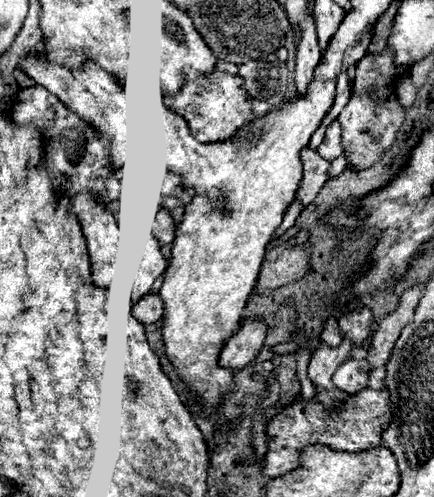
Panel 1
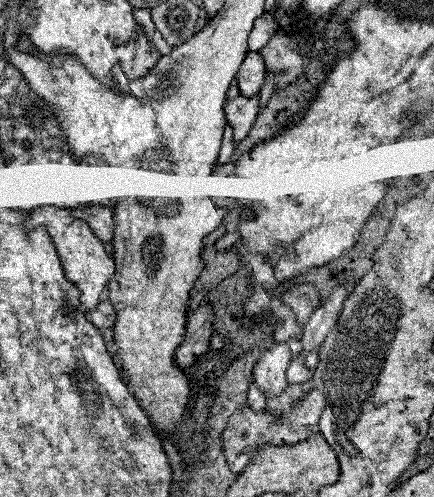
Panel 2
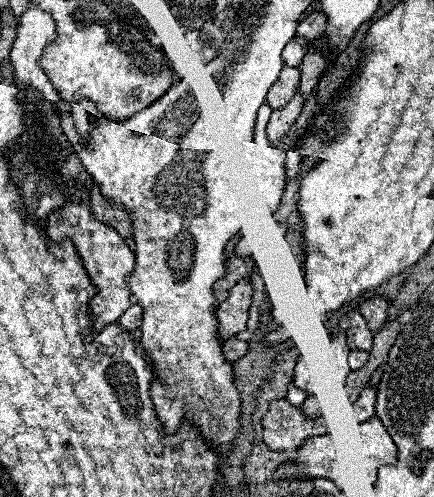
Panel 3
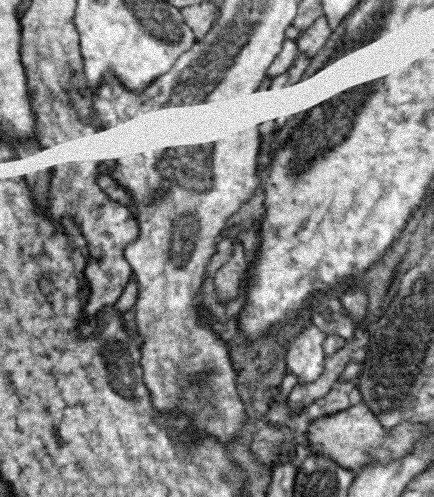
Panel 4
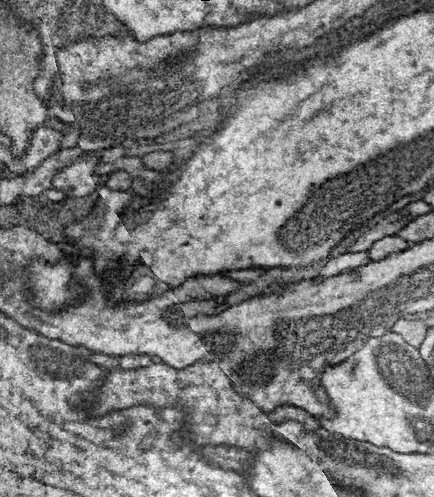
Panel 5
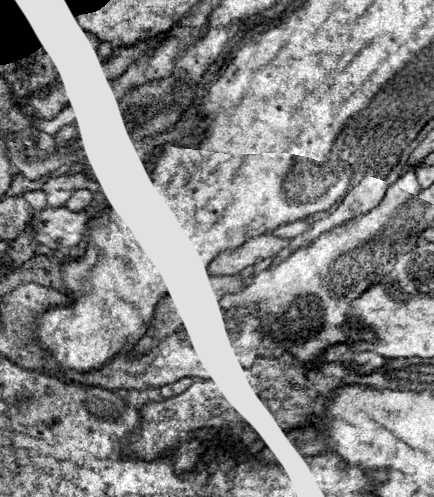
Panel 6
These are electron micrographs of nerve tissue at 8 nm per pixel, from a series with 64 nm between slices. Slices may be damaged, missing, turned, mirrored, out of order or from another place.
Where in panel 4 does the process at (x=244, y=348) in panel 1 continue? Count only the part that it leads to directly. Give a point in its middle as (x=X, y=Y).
(x=227, y=279)

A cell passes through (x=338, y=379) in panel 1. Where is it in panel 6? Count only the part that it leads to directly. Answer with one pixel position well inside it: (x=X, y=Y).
(x=79, y=199)

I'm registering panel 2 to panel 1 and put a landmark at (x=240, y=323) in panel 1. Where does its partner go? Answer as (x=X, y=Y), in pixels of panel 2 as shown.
(x=185, y=328)

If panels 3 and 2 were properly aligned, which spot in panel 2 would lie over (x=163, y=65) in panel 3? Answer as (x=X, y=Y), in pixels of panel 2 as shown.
(x=148, y=30)

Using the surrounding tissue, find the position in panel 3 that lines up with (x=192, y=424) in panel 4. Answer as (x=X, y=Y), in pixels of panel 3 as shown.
(x=197, y=452)

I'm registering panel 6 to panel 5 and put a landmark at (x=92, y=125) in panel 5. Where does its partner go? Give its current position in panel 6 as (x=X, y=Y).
(x=36, y=155)

